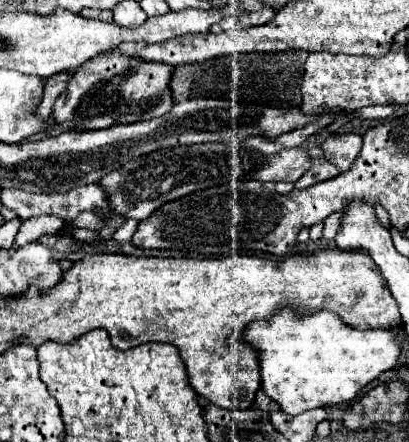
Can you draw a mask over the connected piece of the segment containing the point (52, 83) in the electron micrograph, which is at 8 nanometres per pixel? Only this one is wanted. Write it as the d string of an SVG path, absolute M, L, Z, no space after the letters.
M57 73L55 77L47 79L43 101L37 110L40 117L48 117L51 114L52 106L59 93L63 93L63 89L67 87L67 81L69 81L69 73Z

